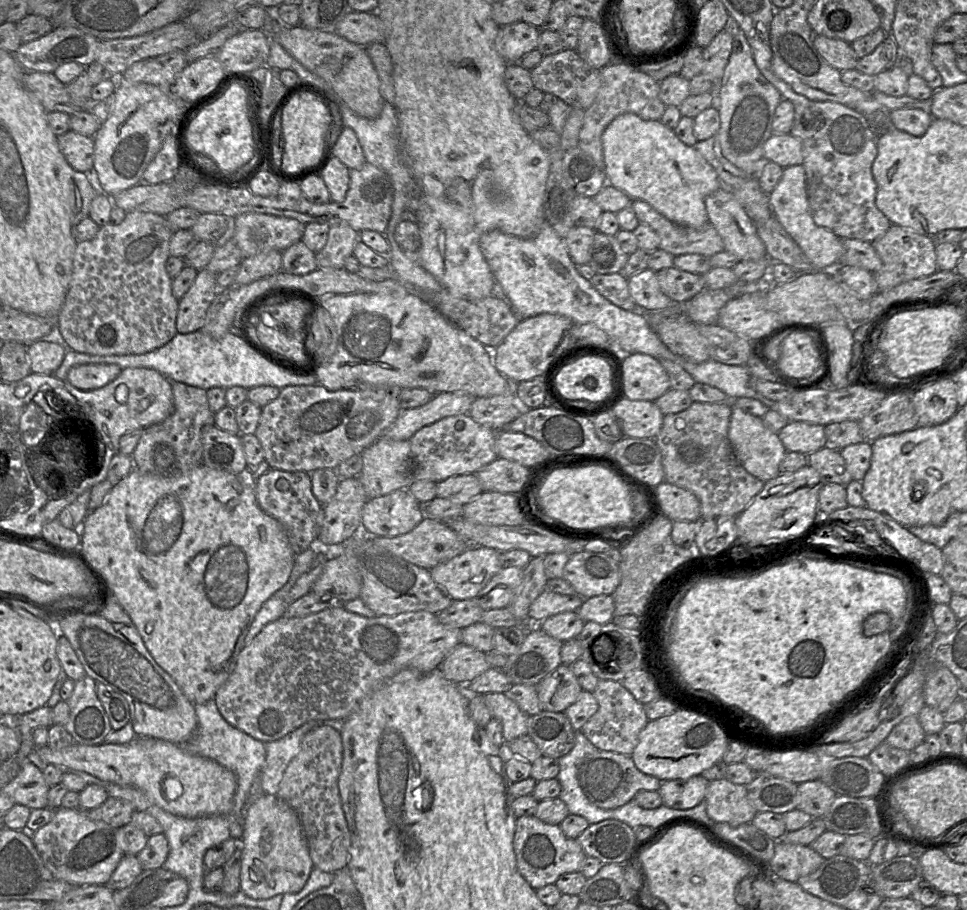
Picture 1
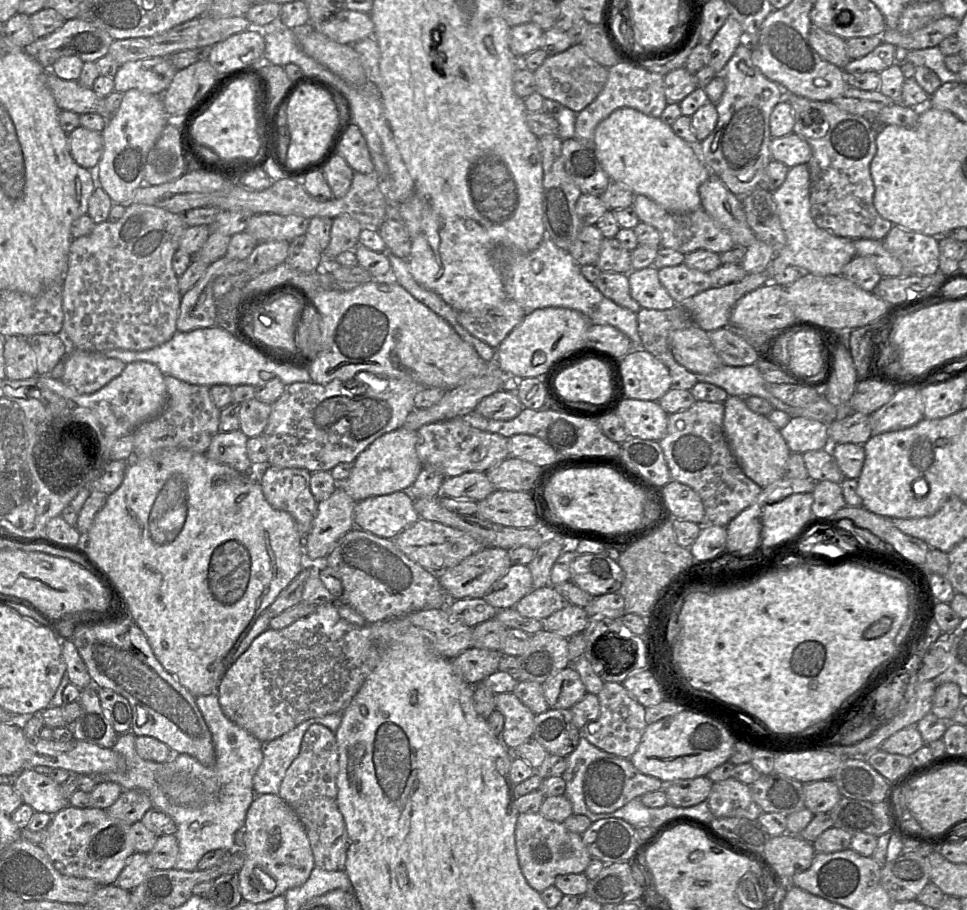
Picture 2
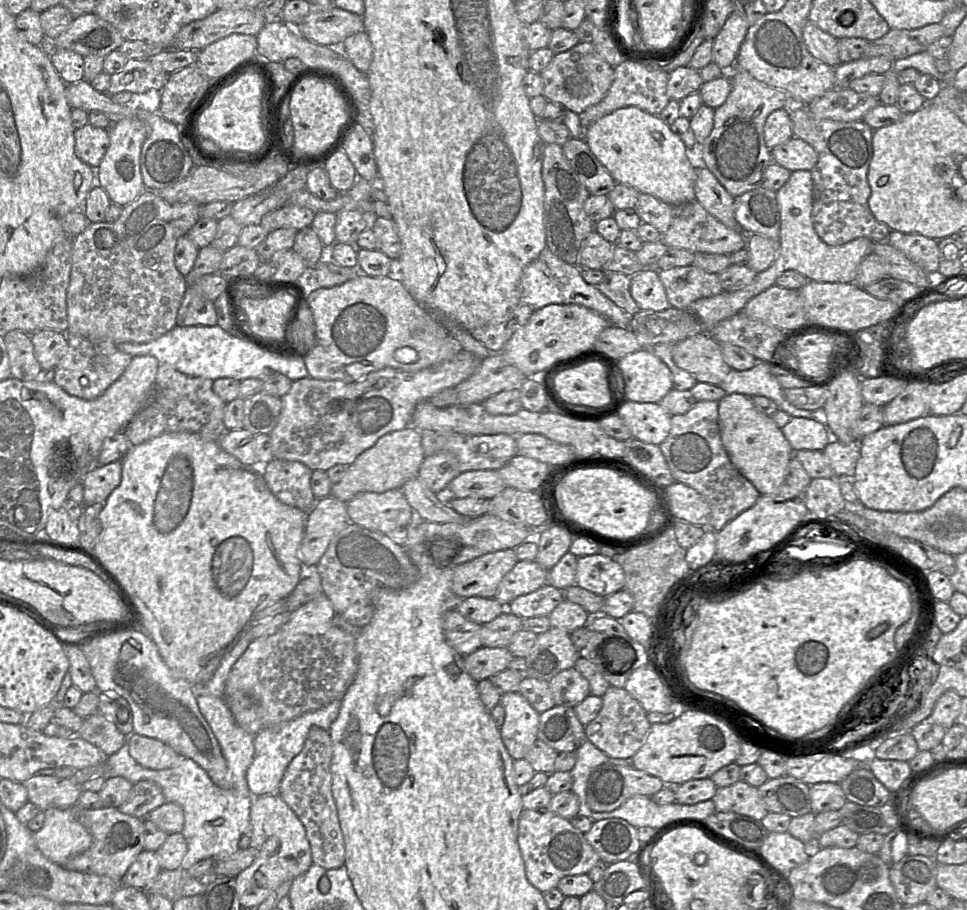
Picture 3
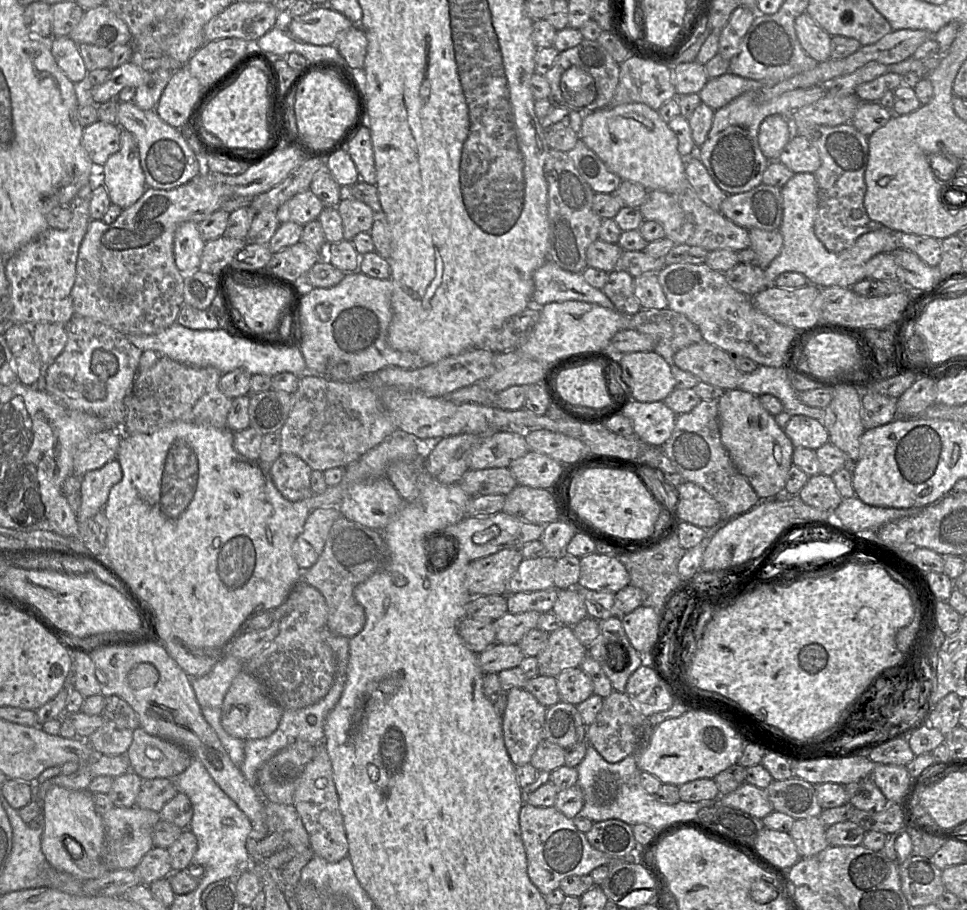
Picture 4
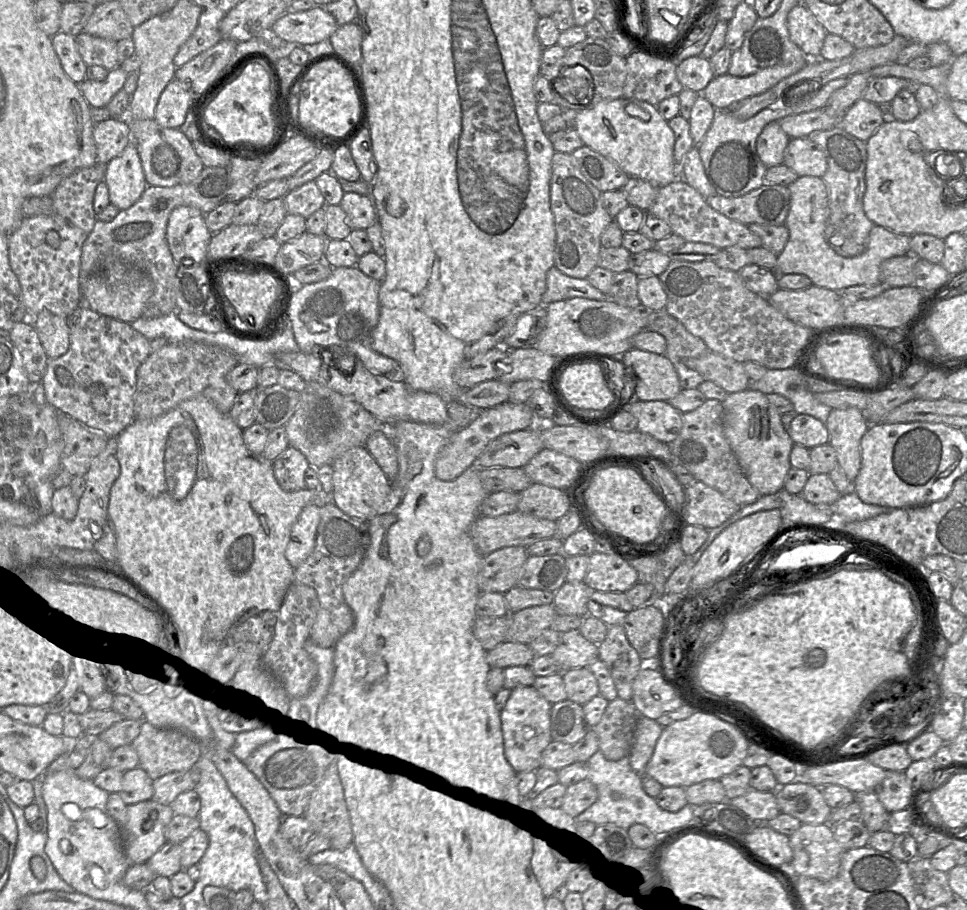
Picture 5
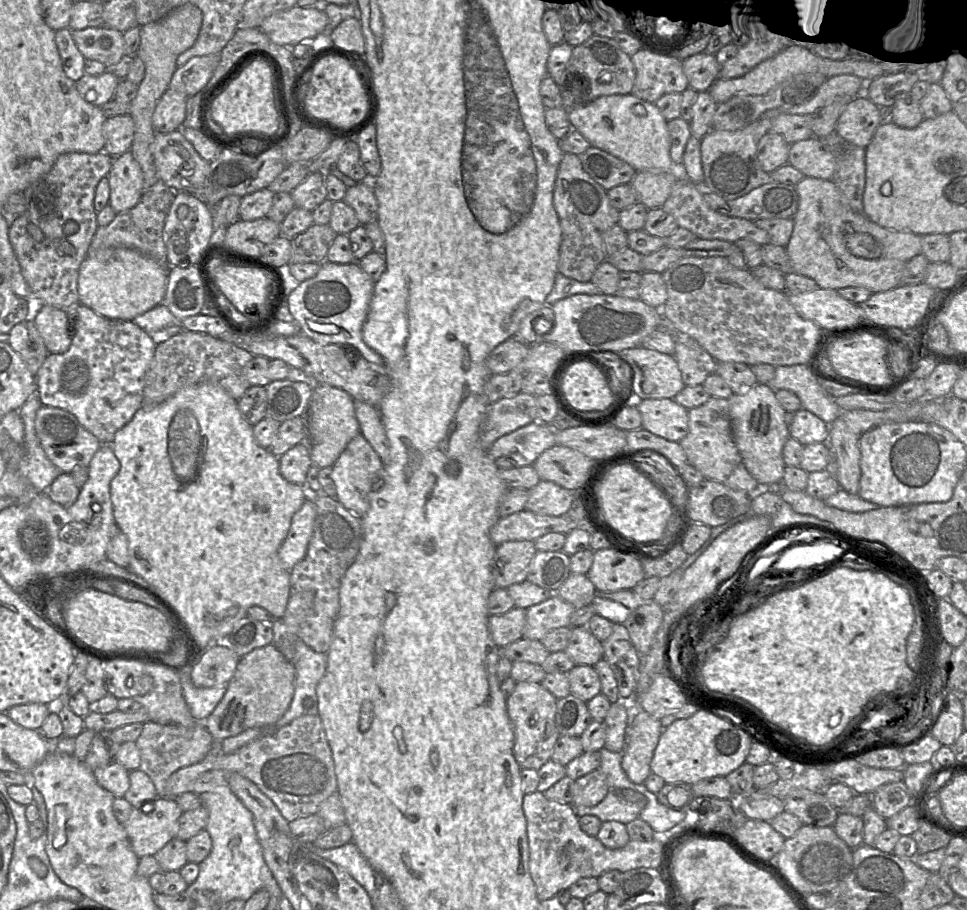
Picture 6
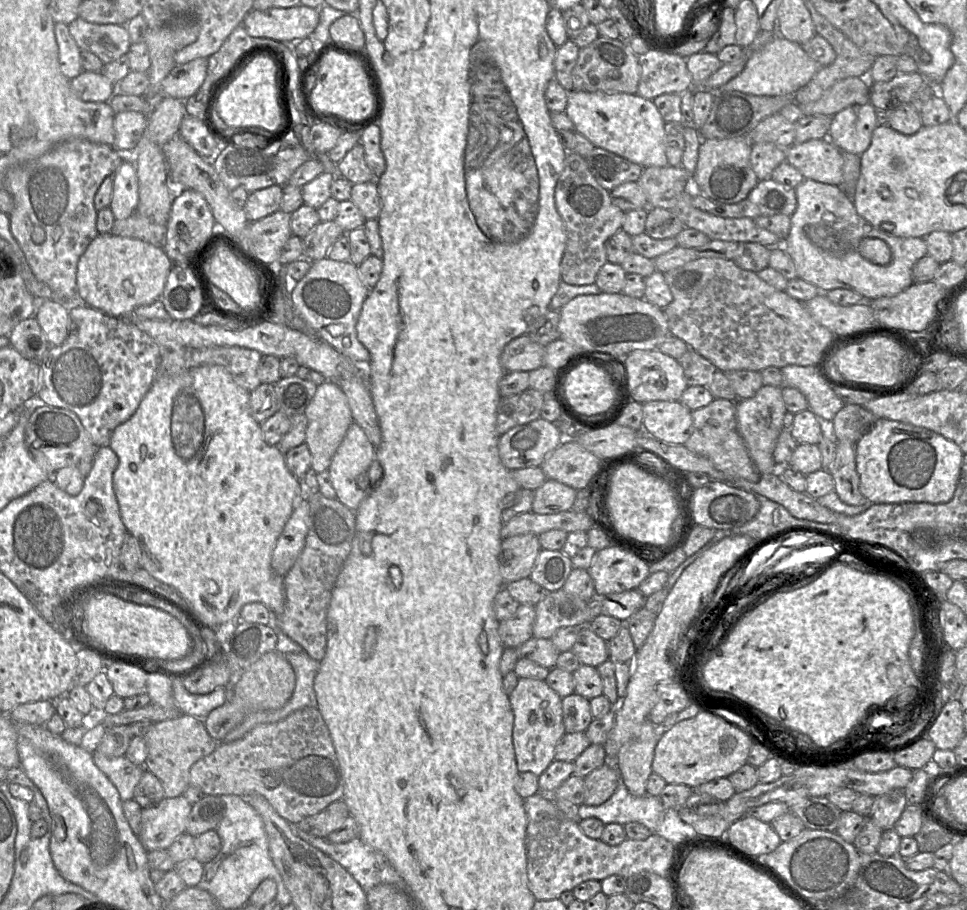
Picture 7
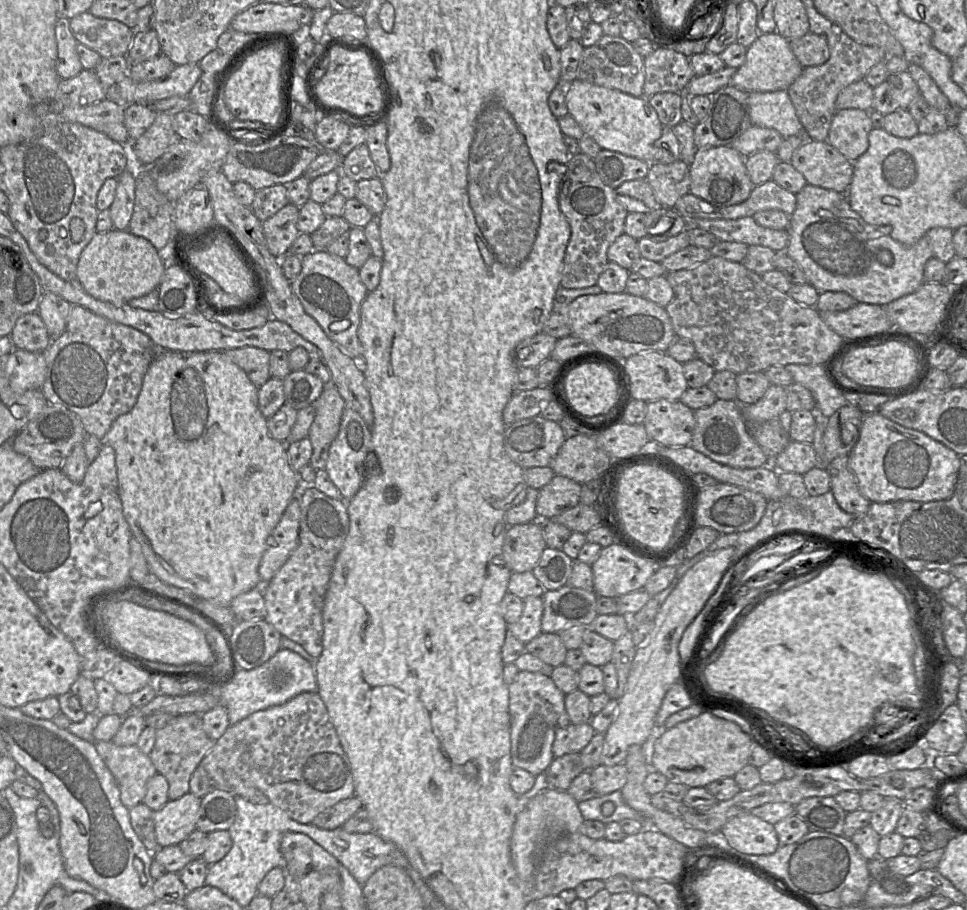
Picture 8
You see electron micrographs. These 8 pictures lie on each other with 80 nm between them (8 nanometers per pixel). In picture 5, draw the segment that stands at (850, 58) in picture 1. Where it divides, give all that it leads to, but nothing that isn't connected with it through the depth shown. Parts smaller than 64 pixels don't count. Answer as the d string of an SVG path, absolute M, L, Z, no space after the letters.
M803 3L797 4L788 13L787 28L794 44L810 59L820 59L827 32Z

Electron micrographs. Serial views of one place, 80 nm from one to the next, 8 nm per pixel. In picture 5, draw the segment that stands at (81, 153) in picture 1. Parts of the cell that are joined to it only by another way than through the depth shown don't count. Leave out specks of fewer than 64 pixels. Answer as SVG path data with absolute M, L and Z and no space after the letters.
M109 118L94 125L93 138L97 162L107 164L120 155L131 142L131 131L126 118Z

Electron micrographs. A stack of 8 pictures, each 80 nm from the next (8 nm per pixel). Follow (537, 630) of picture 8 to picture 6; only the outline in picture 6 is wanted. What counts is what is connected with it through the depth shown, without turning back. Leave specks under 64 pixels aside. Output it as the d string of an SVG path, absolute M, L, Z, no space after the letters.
M514 607L504 614L489 615L488 618L491 638L498 647L522 638L525 624L526 609L520 607Z

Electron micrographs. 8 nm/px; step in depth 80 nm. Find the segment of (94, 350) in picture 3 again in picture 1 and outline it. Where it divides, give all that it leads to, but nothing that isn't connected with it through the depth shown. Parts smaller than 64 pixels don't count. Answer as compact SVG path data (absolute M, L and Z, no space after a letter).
M84 364L72 367L67 381L82 391L93 391L115 380L122 369L116 364Z

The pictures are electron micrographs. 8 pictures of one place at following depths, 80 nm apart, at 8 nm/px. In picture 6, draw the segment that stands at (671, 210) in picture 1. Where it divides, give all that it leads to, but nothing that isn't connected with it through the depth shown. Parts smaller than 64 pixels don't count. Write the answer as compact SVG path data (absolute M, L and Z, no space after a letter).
M633 94L600 96L568 111L568 122L590 145L600 148L627 162L637 172L667 172L674 170L670 156L671 139L667 120L655 103Z

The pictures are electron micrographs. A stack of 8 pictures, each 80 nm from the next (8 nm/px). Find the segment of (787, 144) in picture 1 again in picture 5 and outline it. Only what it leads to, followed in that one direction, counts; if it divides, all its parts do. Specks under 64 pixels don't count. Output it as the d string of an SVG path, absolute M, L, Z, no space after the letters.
M809 137L790 139L783 164L799 177L822 177L827 170L827 159L823 150Z

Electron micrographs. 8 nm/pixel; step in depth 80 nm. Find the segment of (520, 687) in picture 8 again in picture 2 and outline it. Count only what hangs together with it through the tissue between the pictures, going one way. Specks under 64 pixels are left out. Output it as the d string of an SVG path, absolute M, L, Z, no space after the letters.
M512 692L495 694L495 710L504 716L500 736L503 744L513 750L533 736L535 714Z

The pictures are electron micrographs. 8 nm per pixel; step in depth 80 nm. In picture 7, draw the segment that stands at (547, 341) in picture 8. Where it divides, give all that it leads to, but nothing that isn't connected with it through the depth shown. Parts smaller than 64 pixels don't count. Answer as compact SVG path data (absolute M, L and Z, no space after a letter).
M522 335L511 340L500 355L500 363L506 372L530 372L543 365L545 347Z

